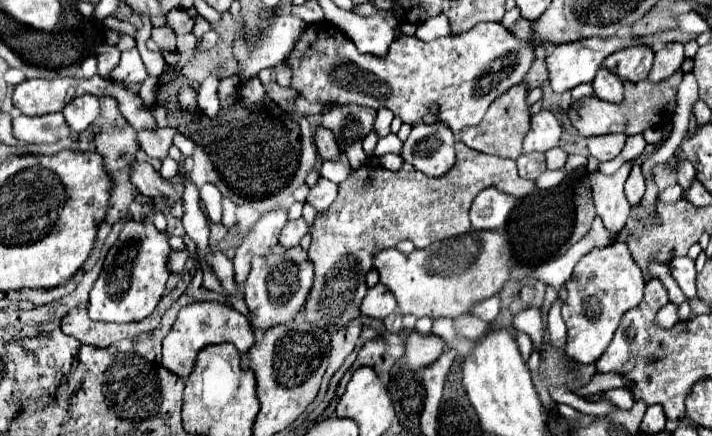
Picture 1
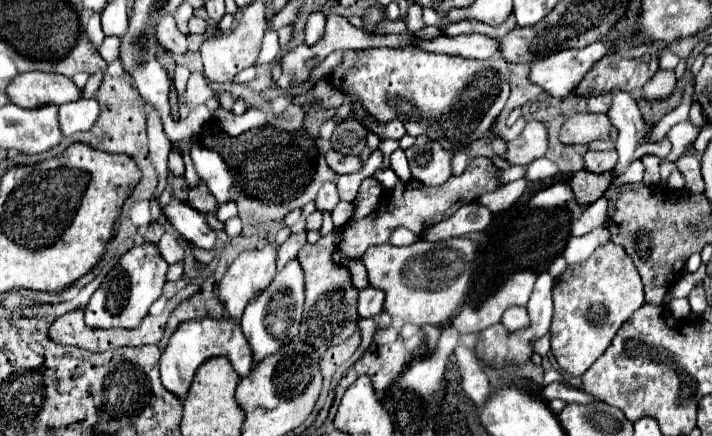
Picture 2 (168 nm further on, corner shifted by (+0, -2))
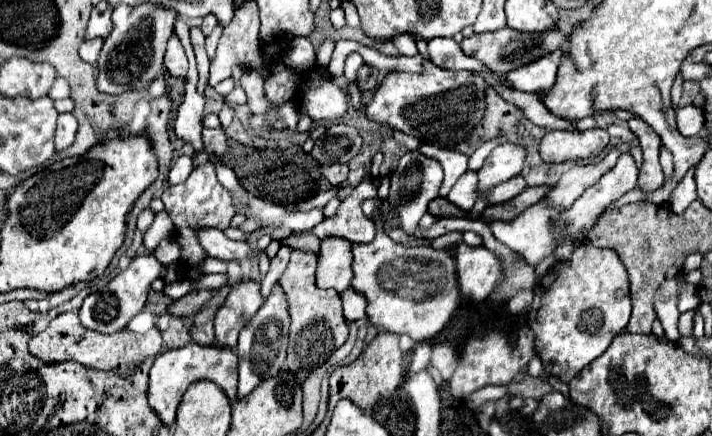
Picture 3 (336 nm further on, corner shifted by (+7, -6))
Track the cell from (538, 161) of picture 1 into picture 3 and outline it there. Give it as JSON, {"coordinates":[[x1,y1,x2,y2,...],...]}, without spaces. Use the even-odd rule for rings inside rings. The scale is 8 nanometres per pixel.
{"coordinates":[[467,171,459,177,459,181,453,185,453,189,449,191,447,199,457,205,463,211,469,211,475,205,475,187,477,187,477,175,475,171]]}

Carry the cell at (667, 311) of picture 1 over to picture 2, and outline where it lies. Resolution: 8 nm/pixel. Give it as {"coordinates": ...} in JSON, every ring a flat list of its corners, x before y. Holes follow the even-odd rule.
{"coordinates":[[672,299,668,305,670,305,670,313,674,319,686,319,690,315,688,299]]}

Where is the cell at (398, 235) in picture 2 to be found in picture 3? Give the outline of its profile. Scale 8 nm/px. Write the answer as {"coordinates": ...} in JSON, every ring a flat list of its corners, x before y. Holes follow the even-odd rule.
{"coordinates":[[365,177,359,183,359,187,351,193,351,197,347,197,341,203,339,211,333,217,323,219,313,229,313,233,319,235,321,239,341,237,351,243,369,243,375,237,377,229,375,229,373,221,363,215,361,205,365,199,375,197,375,195,377,195,377,185,373,183,373,177]]}

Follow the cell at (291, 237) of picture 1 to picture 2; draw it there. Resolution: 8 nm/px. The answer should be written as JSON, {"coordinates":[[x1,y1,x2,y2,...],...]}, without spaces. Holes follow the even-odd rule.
{"coordinates":[[306,231,292,233,292,235,278,247,278,267,284,267,284,263,288,263,290,259,294,259,294,257,298,255,298,251,302,249,304,243,306,243]]}

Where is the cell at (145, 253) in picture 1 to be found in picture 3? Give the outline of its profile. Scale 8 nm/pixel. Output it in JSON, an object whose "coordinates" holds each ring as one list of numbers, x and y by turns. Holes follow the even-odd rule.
{"coordinates":[[153,255,135,257,131,261,131,265,125,271,121,271,121,275,117,275,113,281,107,283,103,293,93,293,93,295,85,297,85,301,79,309,81,323,99,333,117,333,117,331,125,329,127,323,143,309,143,305,147,301,147,291,149,291,151,283,159,277,159,271,161,271,161,263]]}

